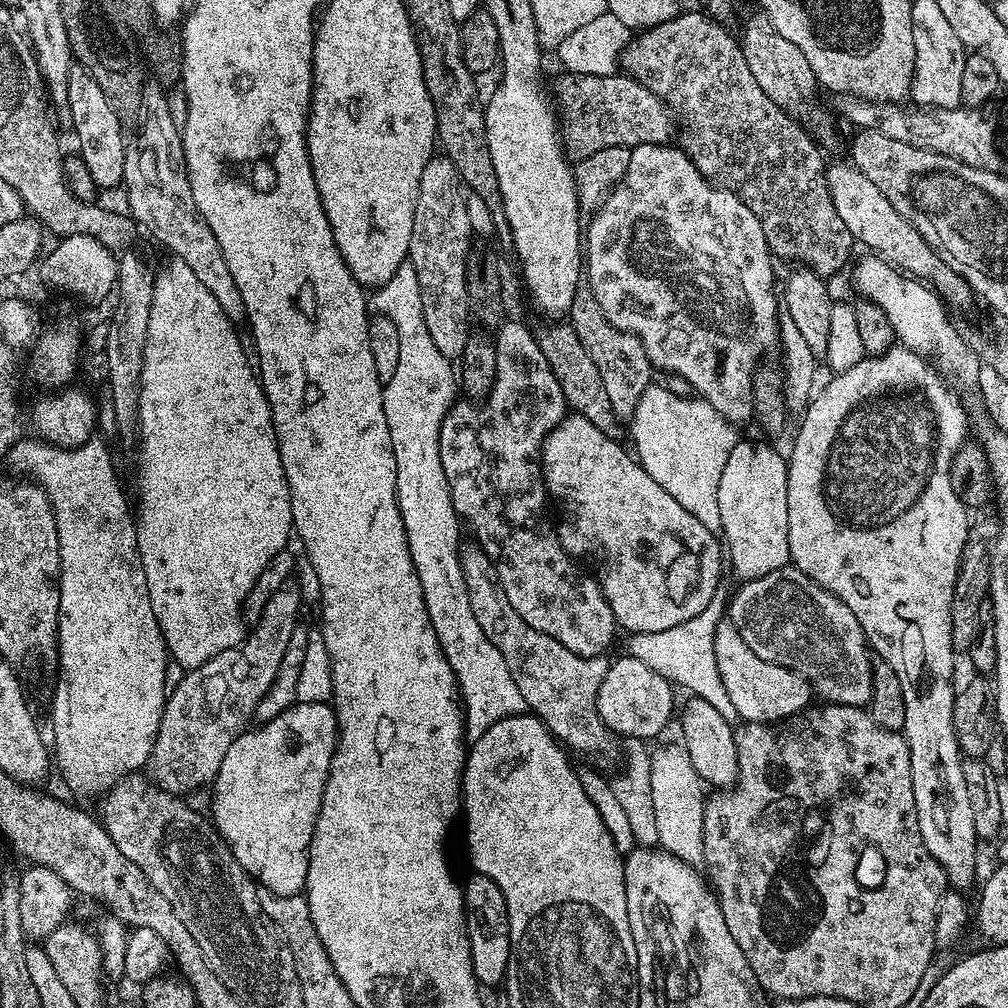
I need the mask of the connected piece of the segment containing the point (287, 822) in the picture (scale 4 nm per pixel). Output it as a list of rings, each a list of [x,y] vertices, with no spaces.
[[[297,702],[278,714],[278,718],[254,728],[241,732],[230,750],[226,750],[226,758],[222,758],[222,766],[210,788],[213,792],[210,820],[228,843],[234,858],[260,888],[279,896],[298,896],[304,891],[310,842],[318,822],[328,771],[336,753],[336,709],[331,703]]]

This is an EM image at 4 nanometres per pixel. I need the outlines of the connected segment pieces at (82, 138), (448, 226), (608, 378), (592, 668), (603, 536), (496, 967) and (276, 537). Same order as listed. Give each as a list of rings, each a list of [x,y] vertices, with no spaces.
[[[74,62],[70,66],[68,79],[68,109],[72,119],[71,131],[76,131],[76,140],[80,143],[78,155],[86,162],[97,189],[119,189],[124,182],[124,149],[126,139],[120,129],[120,120],[108,101],[109,93],[96,81],[95,75],[86,70],[85,65]]]
[[[443,154],[433,155],[422,170],[422,182],[418,186],[418,198],[414,210],[414,230],[410,234],[408,260],[418,274],[418,286],[422,290],[422,306],[426,330],[430,330],[430,338],[434,338],[434,346],[442,355],[459,358],[466,346],[466,338],[470,331],[470,309],[468,306],[468,253],[473,251],[474,233],[470,226],[470,218],[466,214],[465,197],[462,193],[462,181],[456,168]]]
[[[581,286],[574,294],[574,302],[570,306],[567,319],[574,326],[578,338],[582,338],[586,354],[594,358],[598,374],[602,374],[602,386],[606,386],[606,395],[610,397],[610,406],[614,406],[614,414],[621,421],[631,421],[642,394],[653,383],[654,369],[646,358],[643,342],[634,334],[623,332],[613,326],[606,318],[606,314],[602,314],[598,298],[594,298],[594,294],[587,286]]]
[[[479,546],[461,547],[460,561],[462,562],[462,574],[466,578],[466,590],[470,594],[470,610],[474,610],[474,618],[478,618],[478,626],[482,626],[482,631],[486,633],[486,638],[490,638],[490,642],[494,642],[494,646],[498,646],[498,654],[502,654],[502,658],[506,658],[506,666],[510,666],[510,674],[514,678],[514,686],[518,686],[518,690],[522,694],[525,705],[538,717],[544,725],[550,729],[552,735],[560,741],[565,749],[576,752],[601,752],[602,755],[608,756],[616,748],[618,743],[617,737],[602,722],[602,718],[596,709],[598,702],[598,690],[602,690],[602,680],[606,678],[608,666],[610,663],[607,655],[602,656],[579,656],[574,654],[574,650],[566,650],[566,646],[562,646],[562,642],[558,642],[554,638],[550,638],[550,634],[542,634],[542,630],[534,630],[534,626],[530,626],[530,622],[526,622],[522,618],[522,614],[518,614],[518,610],[514,610],[514,606],[510,606],[510,598],[506,598],[506,594],[502,590],[499,580],[496,579],[496,573],[492,567],[492,559],[484,553]]]
[[[565,415],[564,421],[544,439],[544,486],[549,497],[557,500],[572,519],[572,528],[559,529],[561,546],[569,556],[585,556],[596,567],[594,575],[600,581],[617,625],[623,631],[625,628],[628,634],[670,630],[670,626],[690,622],[690,618],[713,607],[712,599],[720,588],[722,544],[715,533],[706,530],[706,526],[686,510],[686,506],[674,502],[674,498],[646,474],[640,461],[620,442],[602,434],[602,430],[586,422],[586,418]]]
[[[472,874],[468,881],[463,881],[462,891],[468,917],[470,954],[476,980],[481,986],[503,985],[508,975],[508,963],[512,953],[506,898],[493,880],[479,874]]]
[[[180,264],[178,270],[180,272],[160,272],[157,271],[154,276],[154,294],[152,295],[152,305],[150,306],[150,326],[146,334],[146,346],[144,347],[144,361],[142,362],[142,370],[140,371],[140,397],[138,398],[138,449],[140,448],[140,517],[135,517],[137,532],[137,549],[140,551],[140,561],[144,567],[146,574],[146,586],[150,594],[150,606],[154,610],[154,614],[158,618],[158,626],[164,635],[164,641],[168,647],[168,655],[173,661],[176,660],[181,664],[181,669],[191,670],[202,666],[210,658],[214,658],[220,652],[225,652],[231,648],[238,648],[244,642],[246,635],[246,627],[244,628],[244,620],[240,617],[240,611],[245,611],[246,601],[252,593],[254,582],[258,582],[258,578],[262,574],[262,570],[266,570],[268,563],[274,558],[274,554],[285,551],[289,547],[288,535],[293,535],[292,527],[292,499],[290,498],[290,490],[286,482],[286,474],[282,470],[282,458],[280,457],[280,447],[276,441],[276,431],[272,425],[272,411],[268,405],[268,399],[264,393],[264,388],[260,384],[260,377],[257,369],[254,367],[253,361],[244,353],[244,344],[240,341],[240,336],[236,333],[237,325],[229,320],[228,315],[222,310],[222,306],[218,306],[218,298],[214,298],[214,294],[210,294],[210,290],[206,290],[206,286],[202,286],[202,282],[198,282],[198,278],[194,274],[194,270],[190,270],[190,266]]]

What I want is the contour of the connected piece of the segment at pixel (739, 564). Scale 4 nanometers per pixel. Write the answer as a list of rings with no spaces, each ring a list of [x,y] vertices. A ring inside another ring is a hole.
[[[737,439],[726,466],[722,466],[722,478],[718,478],[718,514],[722,518],[723,543],[726,545],[726,560],[732,563],[732,572],[741,581],[753,580],[785,567],[790,560],[788,541],[788,461],[779,456],[768,444],[756,440]]]

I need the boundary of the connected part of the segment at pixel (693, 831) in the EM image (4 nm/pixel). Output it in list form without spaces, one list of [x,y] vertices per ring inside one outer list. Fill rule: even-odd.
[[[679,743],[655,749],[651,757],[650,786],[659,847],[688,865],[703,865],[706,785],[701,780],[698,770],[694,770],[694,762],[690,762],[690,754]]]

